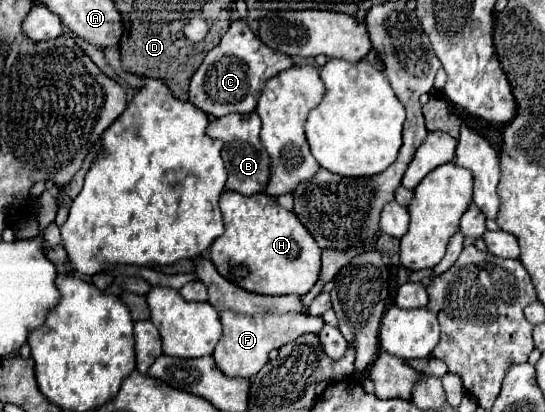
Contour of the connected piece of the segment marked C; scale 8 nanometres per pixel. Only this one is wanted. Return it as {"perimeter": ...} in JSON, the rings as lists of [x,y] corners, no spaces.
{"perimeter":[[[231,21],[229,31],[221,37],[219,45],[215,45],[205,55],[203,63],[191,77],[189,101],[195,107],[203,109],[209,117],[225,117],[229,113],[253,113],[265,81],[293,65],[295,61],[289,55],[283,55],[263,45],[245,21]]]}

